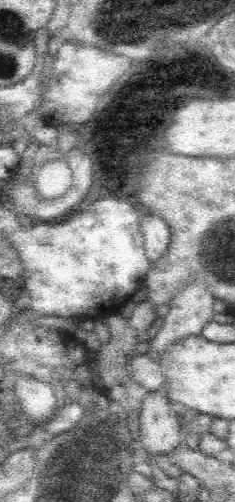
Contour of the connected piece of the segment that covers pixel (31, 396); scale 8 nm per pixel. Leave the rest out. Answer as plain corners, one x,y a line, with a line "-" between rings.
20,377
16,381
16,407
20,413
24,413
32,425
34,421
40,423
40,431
46,425
46,421
50,421
56,411
58,411
58,403
56,403
56,395
54,389
48,383
42,383
38,379
30,379
30,377

